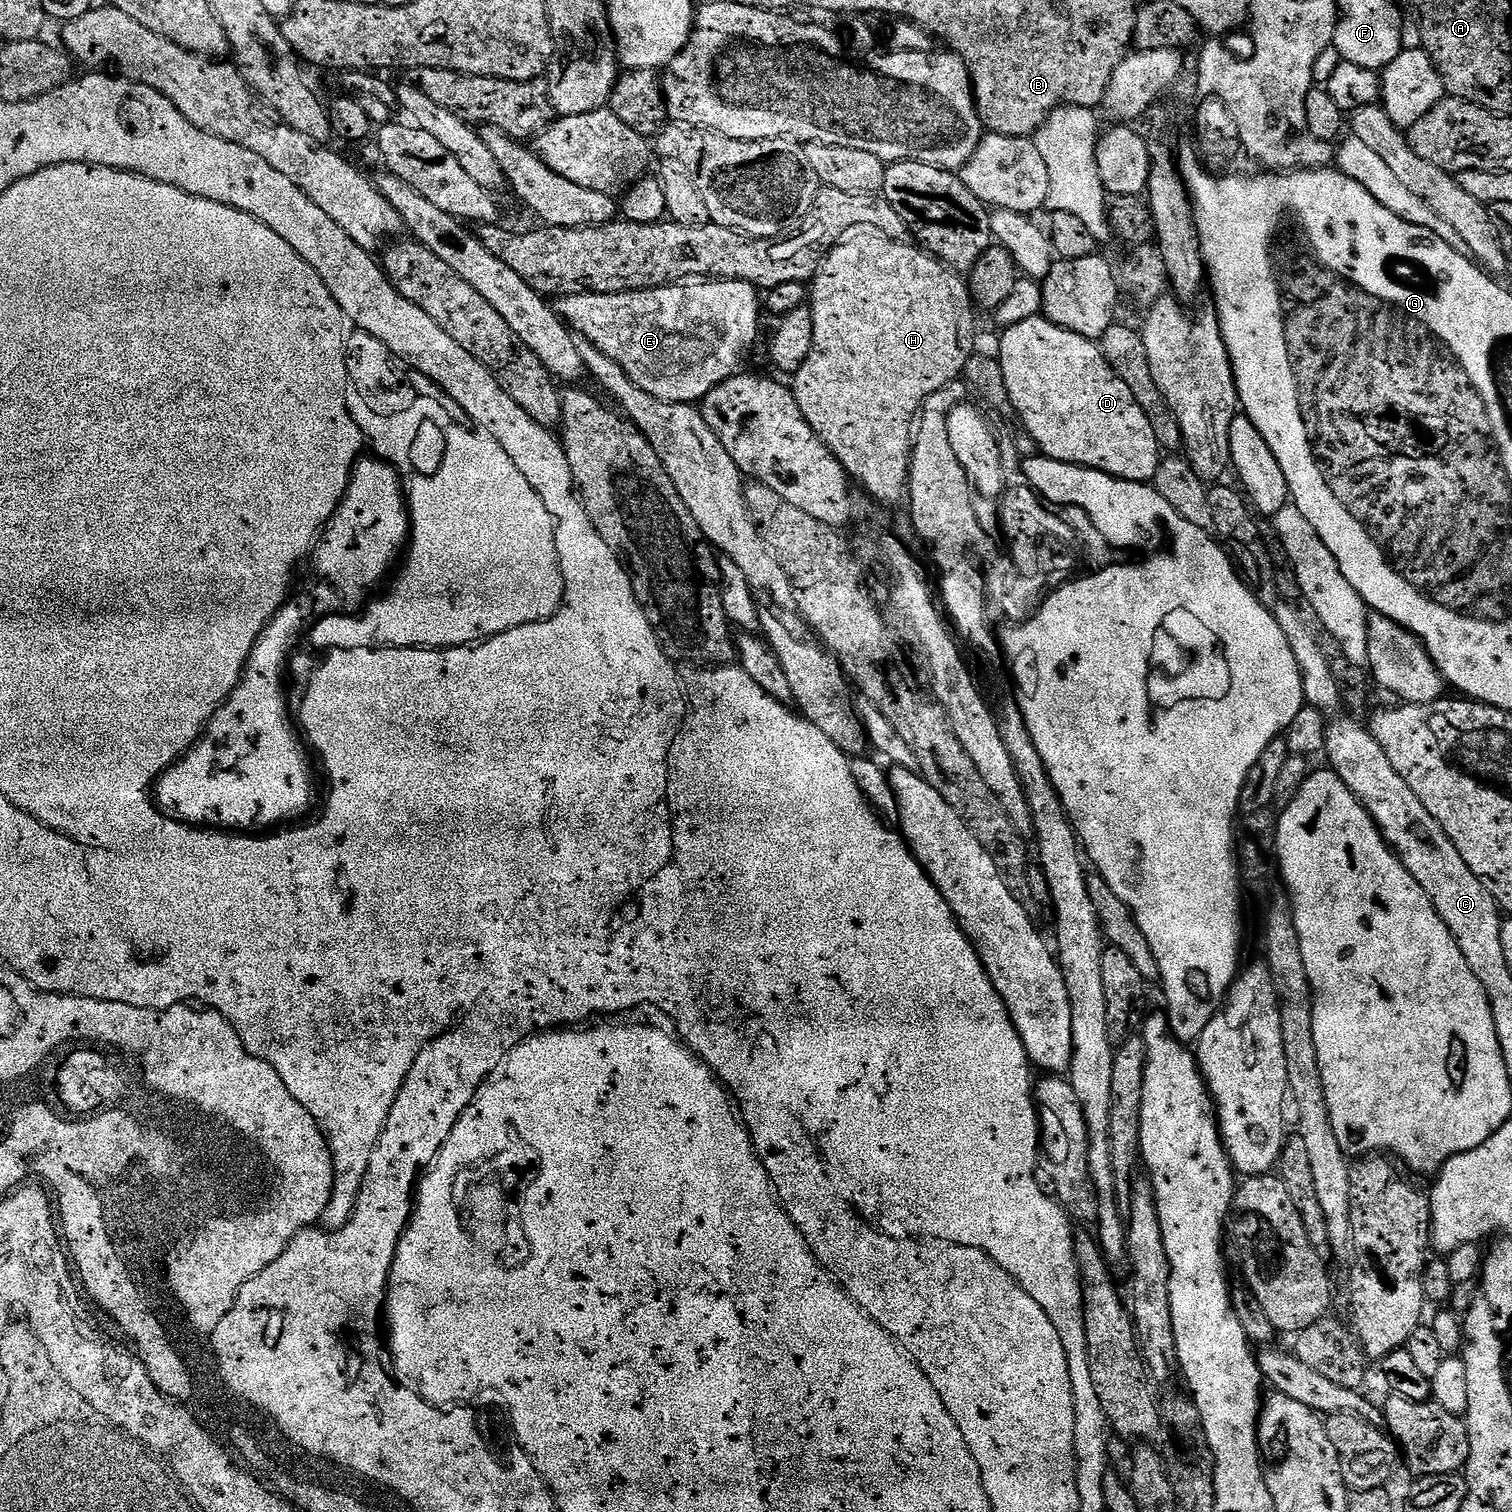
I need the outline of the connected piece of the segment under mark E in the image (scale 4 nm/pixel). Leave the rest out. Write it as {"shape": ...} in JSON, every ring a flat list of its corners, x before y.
{"shape":[[692,278,687,282,673,282,664,285,663,288,641,288,639,290,621,290,618,292,573,292,564,294,555,301,554,307,560,319,568,325,569,329,577,336,585,336,602,354,614,358,622,370,636,385,646,394,654,394,662,402,678,402,679,404,692,404,703,399,703,396,716,384,721,384,727,376,733,375,741,367,740,359,744,356,744,351,756,340,756,335,760,332,760,302,762,306,762,296,755,284,750,280,739,278]]}

